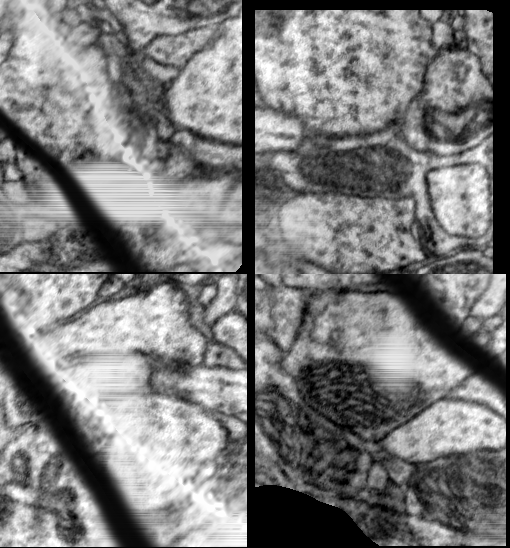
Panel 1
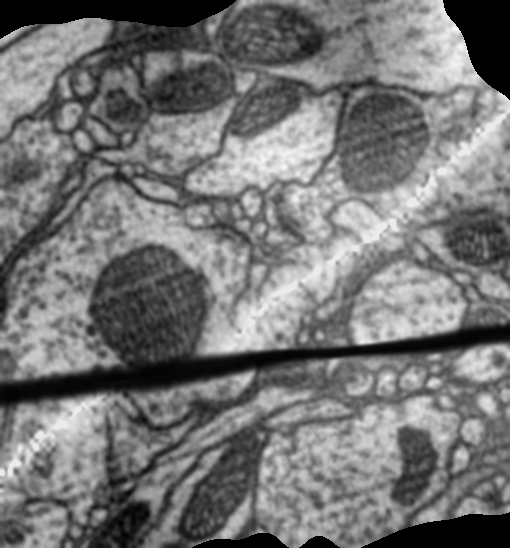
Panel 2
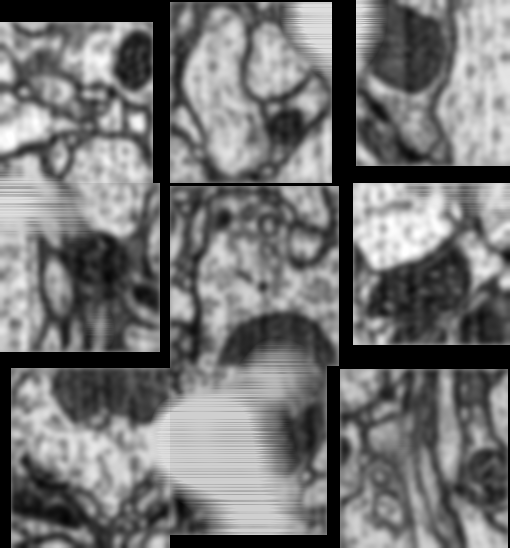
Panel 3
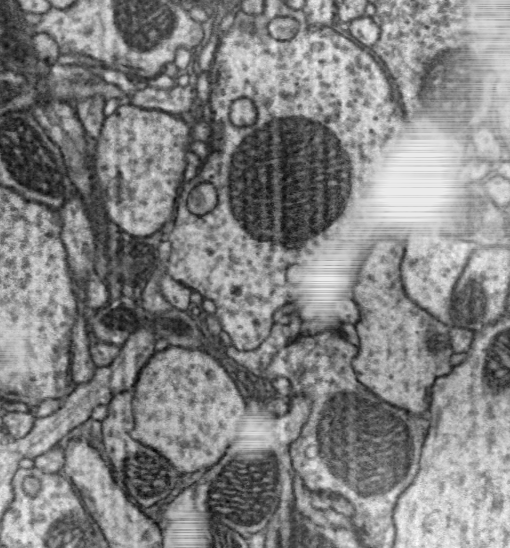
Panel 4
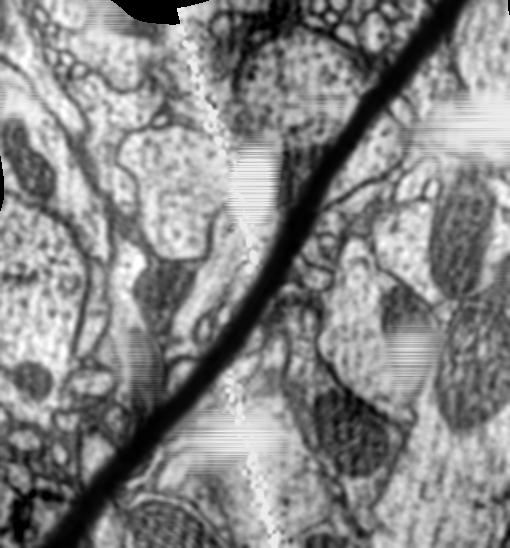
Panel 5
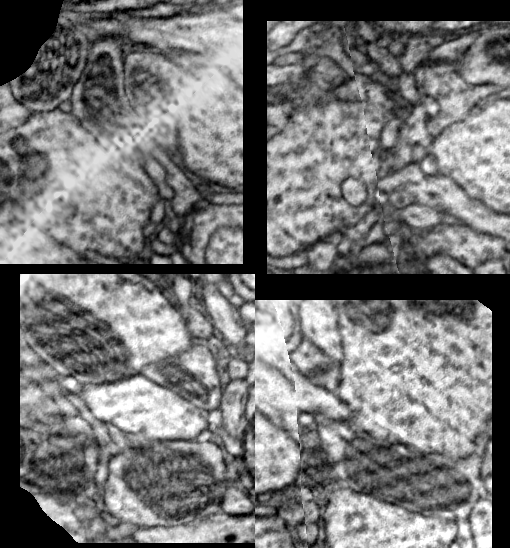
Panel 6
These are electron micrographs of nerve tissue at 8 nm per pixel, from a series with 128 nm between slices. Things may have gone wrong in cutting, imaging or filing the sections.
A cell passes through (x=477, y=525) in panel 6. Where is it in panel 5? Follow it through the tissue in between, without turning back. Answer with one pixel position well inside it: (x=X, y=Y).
(x=127, y=36)

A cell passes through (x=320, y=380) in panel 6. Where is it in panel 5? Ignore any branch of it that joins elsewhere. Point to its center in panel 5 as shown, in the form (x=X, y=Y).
(x=105, y=357)

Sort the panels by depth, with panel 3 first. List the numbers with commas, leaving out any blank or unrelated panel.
3, 4, 2, 5, 1, 6

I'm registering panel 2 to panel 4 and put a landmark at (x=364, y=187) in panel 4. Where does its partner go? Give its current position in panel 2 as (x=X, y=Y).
(x=132, y=226)

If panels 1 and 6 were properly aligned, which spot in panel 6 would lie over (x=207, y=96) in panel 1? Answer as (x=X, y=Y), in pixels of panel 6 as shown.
(x=483, y=155)

